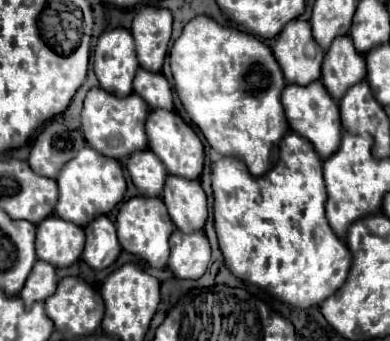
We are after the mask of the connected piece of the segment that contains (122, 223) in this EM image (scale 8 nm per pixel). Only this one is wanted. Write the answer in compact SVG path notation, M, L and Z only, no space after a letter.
M136 196L136 198L130 198L128 202L122 202L118 216L116 216L116 228L118 228L118 242L126 252L140 256L152 268L164 268L166 266L168 256L170 256L168 238L174 230L174 224L166 212L162 198Z

